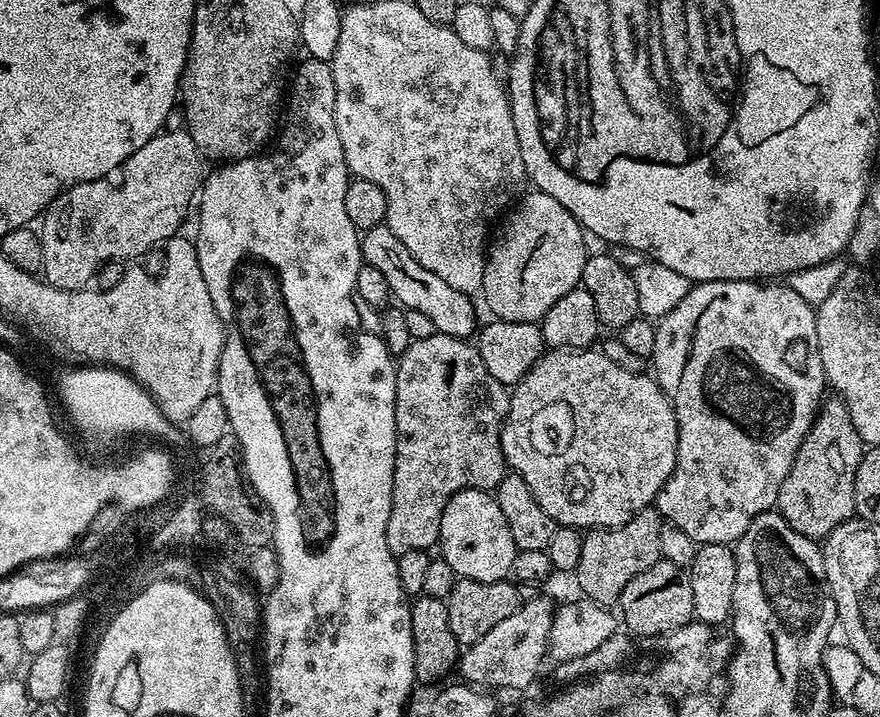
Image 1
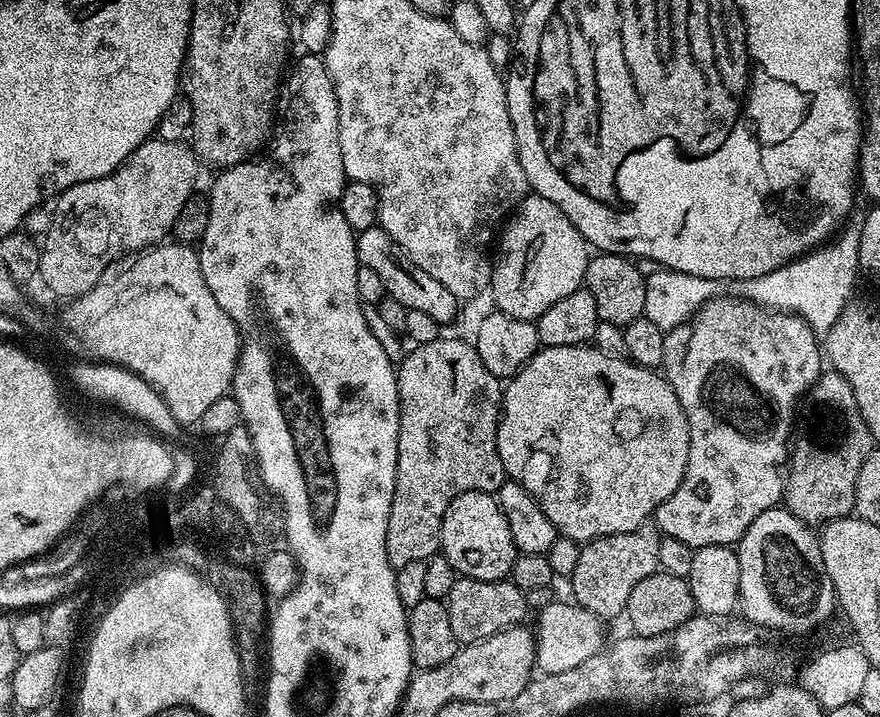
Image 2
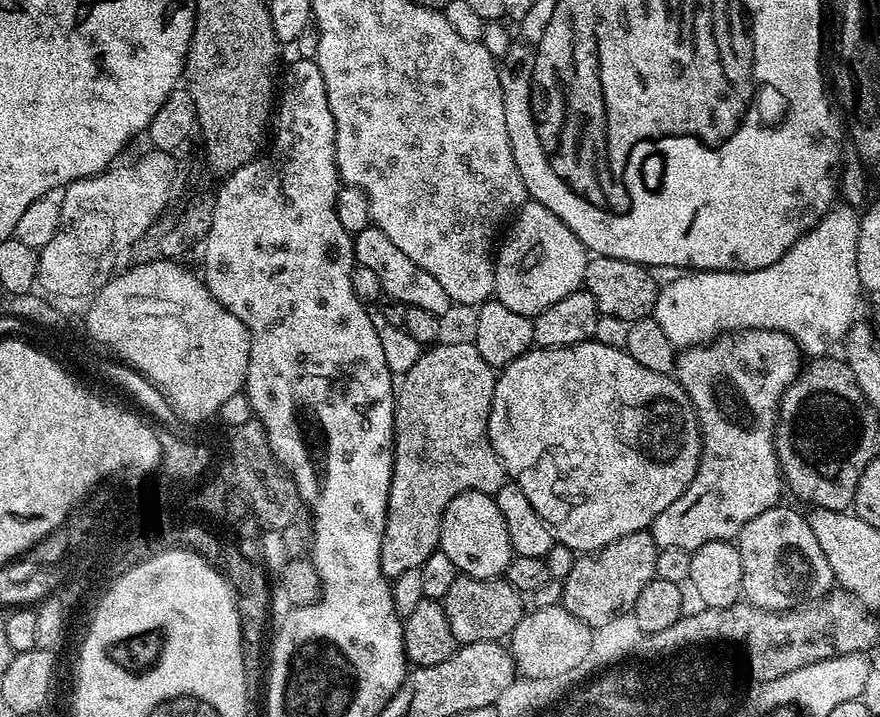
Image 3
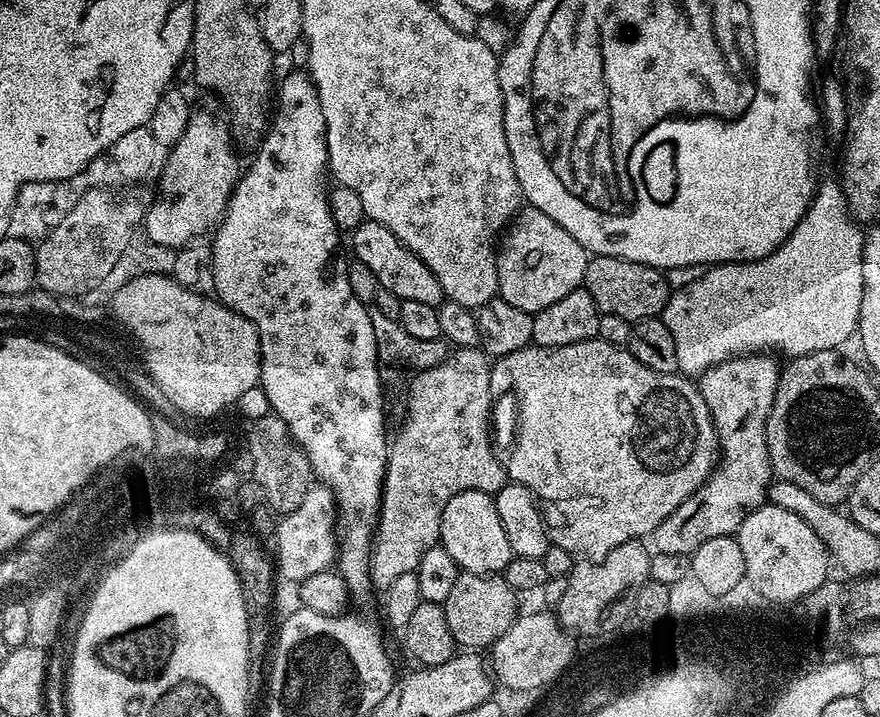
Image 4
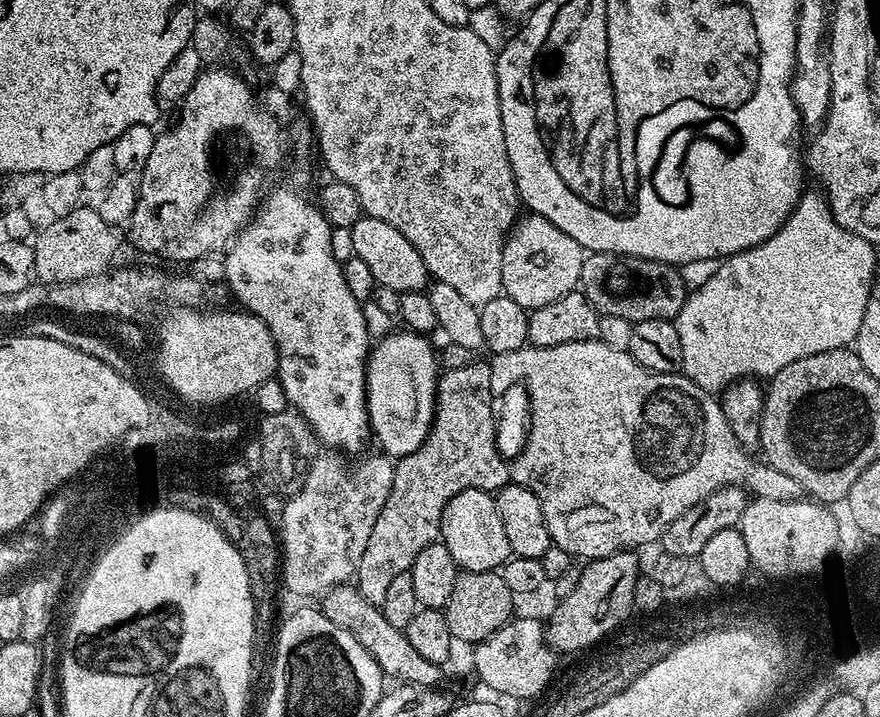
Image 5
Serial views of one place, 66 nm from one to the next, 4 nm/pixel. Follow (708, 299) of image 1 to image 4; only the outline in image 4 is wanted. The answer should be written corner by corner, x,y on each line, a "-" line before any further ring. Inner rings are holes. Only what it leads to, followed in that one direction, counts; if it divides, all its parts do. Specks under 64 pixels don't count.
749,354
738,356
734,360
724,360
700,373
698,387
710,410
710,418
716,427
716,437
720,440
718,463
708,475
707,482
693,496
686,498
686,502
682,502
682,506
678,506
678,510
674,510
670,518
666,518
666,522
652,531
650,544
656,552
691,557
698,546
702,546
702,542
735,534
745,518
768,500
768,485
773,483
774,473
766,446
766,418
772,409
782,371
781,365
776,365
772,360
775,359
768,354

